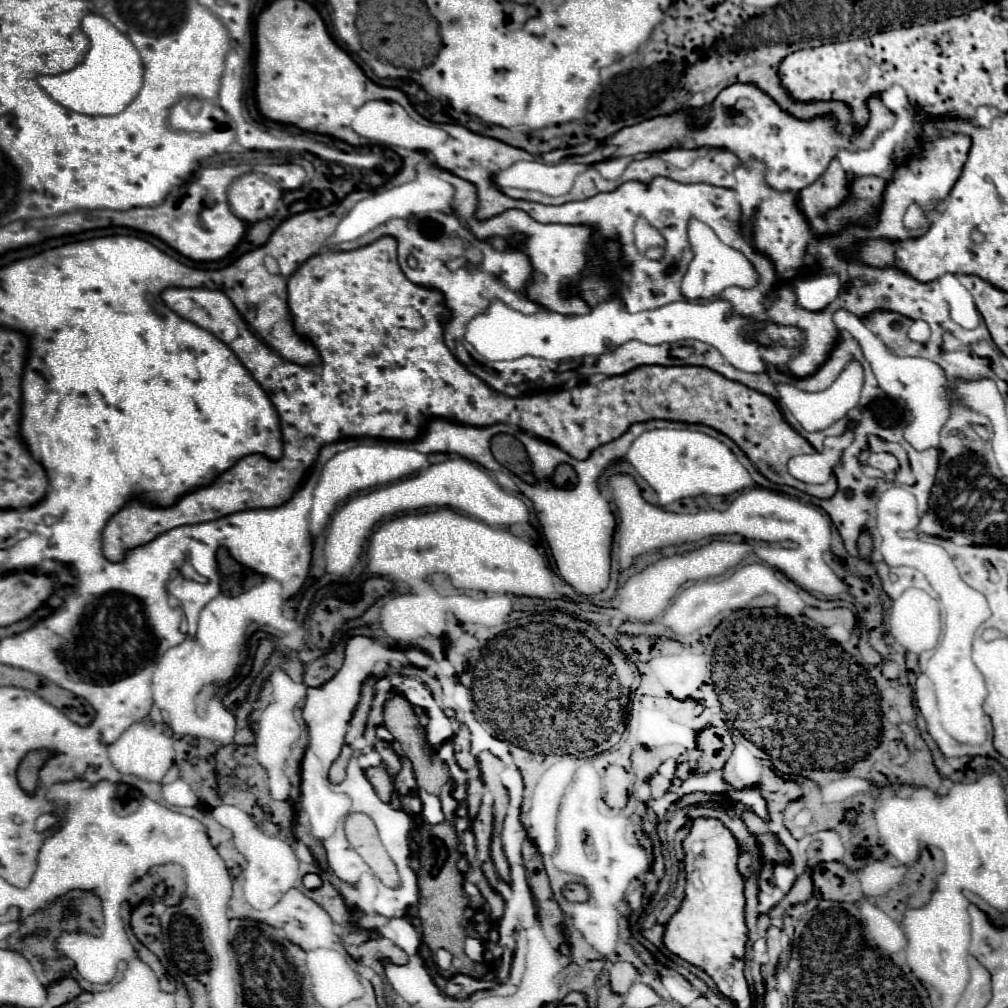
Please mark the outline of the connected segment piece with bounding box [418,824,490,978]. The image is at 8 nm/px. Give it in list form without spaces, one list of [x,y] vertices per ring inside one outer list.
[[[436,824],[430,826],[430,832],[444,842],[446,846],[446,860],[440,866],[440,870],[436,872],[436,876],[432,880],[420,880],[420,920],[422,920],[422,928],[424,928],[424,942],[430,946],[430,950],[438,950],[438,948],[446,948],[452,952],[454,960],[450,970],[442,972],[444,976],[454,976],[454,974],[468,974],[474,978],[480,978],[488,972],[488,964],[486,962],[474,962],[466,956],[464,952],[464,938],[466,938],[466,928],[462,926],[462,914],[468,906],[468,894],[464,892],[462,884],[464,884],[464,874],[458,870],[458,836],[456,836],[456,828],[452,824]]]

